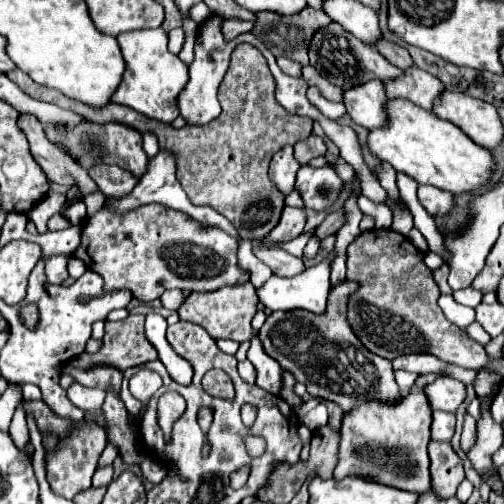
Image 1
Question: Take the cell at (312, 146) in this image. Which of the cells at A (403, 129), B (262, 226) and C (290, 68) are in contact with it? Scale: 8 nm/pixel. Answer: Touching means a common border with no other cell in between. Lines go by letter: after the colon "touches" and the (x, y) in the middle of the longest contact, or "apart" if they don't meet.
A: apart
B: touches (303, 139)
C: apart

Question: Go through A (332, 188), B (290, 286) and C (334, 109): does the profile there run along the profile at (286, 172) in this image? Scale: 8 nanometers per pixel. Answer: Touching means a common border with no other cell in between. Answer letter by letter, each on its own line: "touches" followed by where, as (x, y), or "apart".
A: touches (295, 176)
B: apart
C: apart

